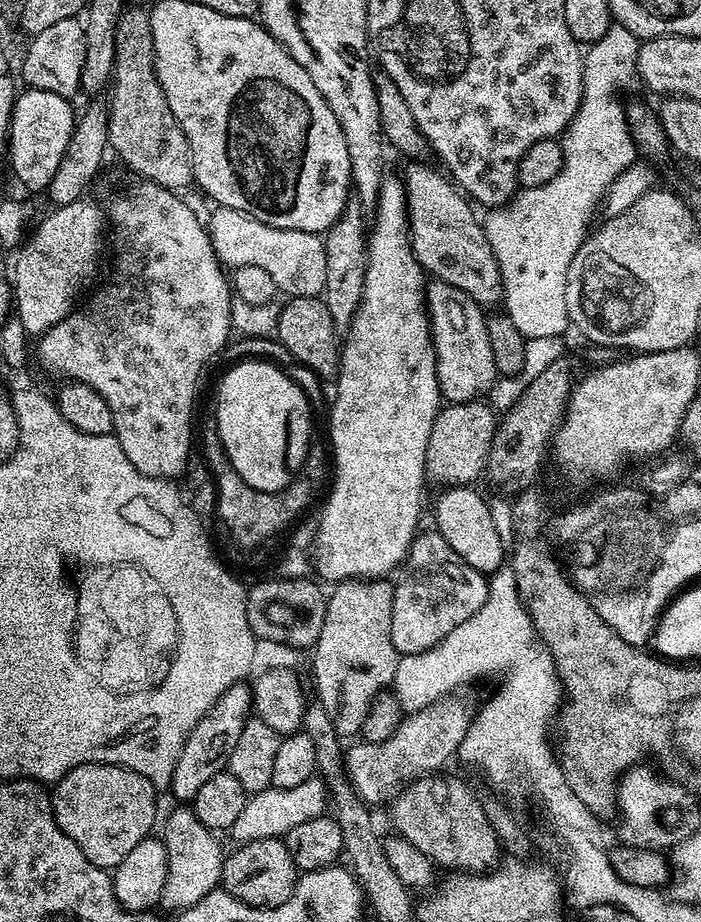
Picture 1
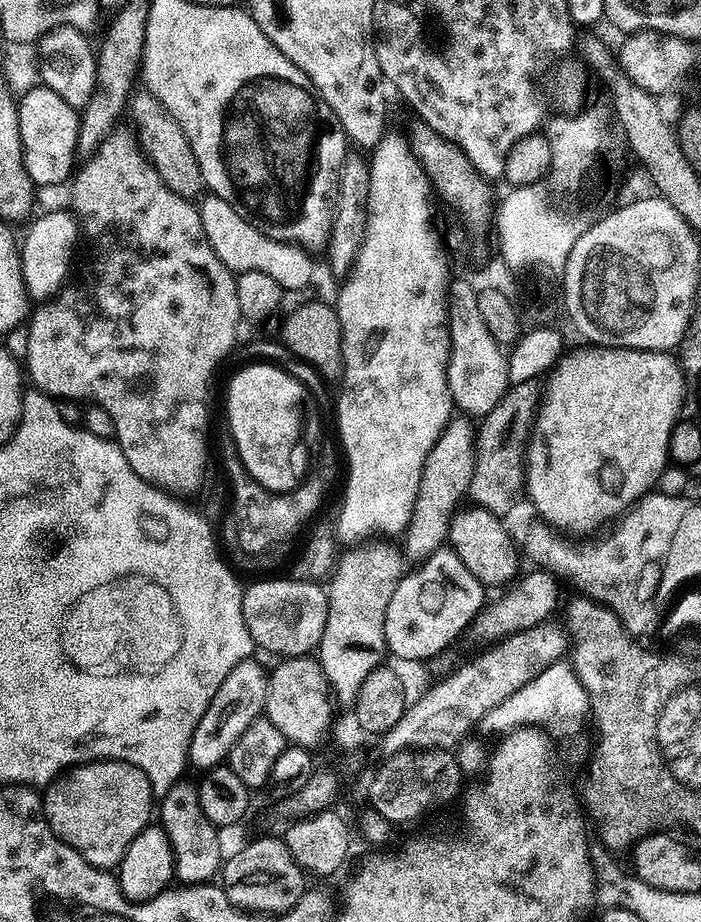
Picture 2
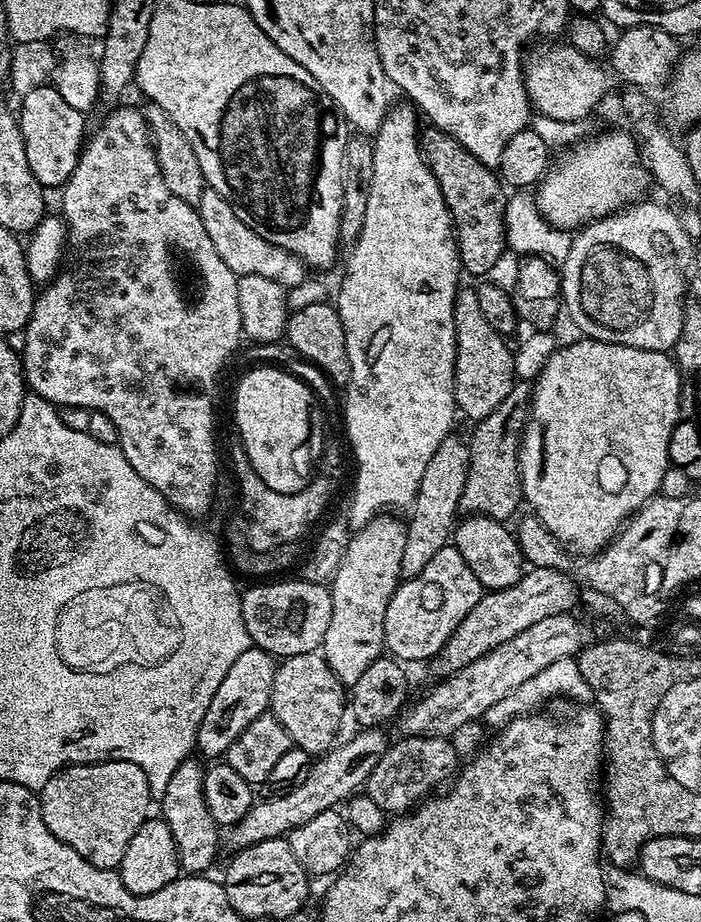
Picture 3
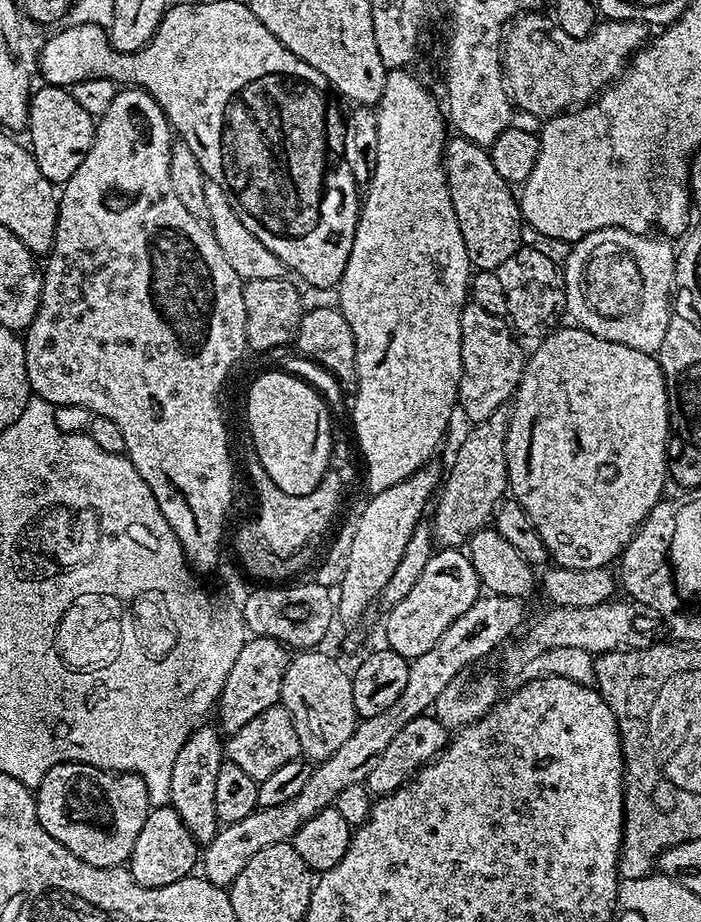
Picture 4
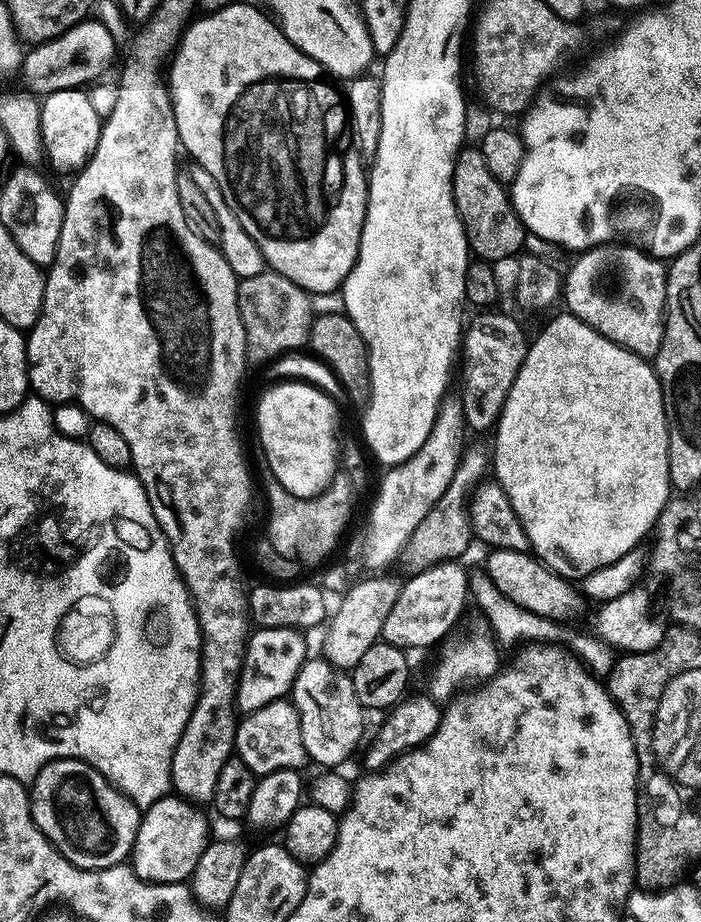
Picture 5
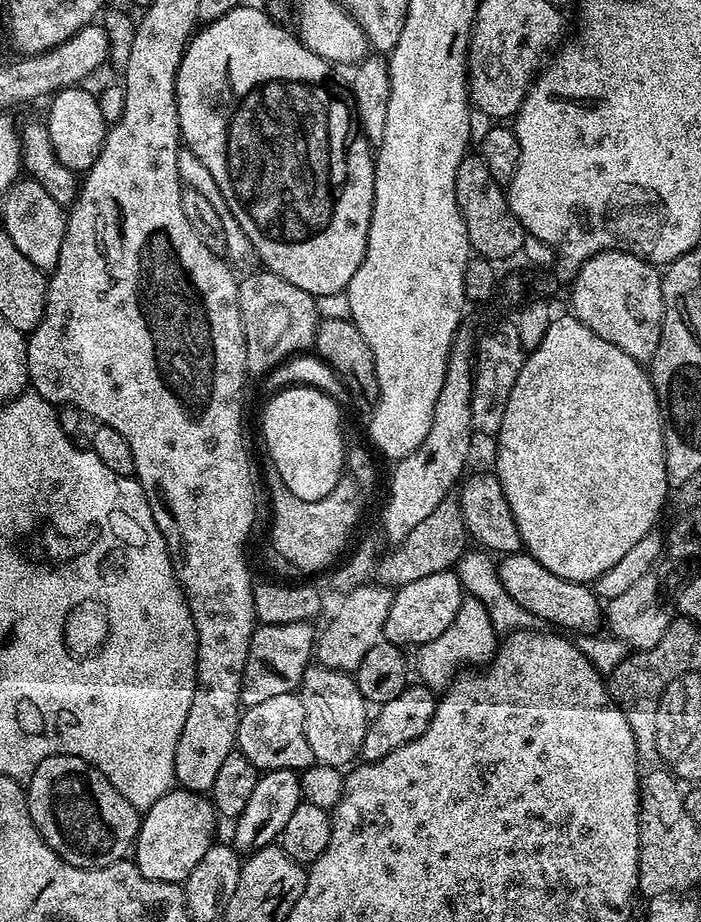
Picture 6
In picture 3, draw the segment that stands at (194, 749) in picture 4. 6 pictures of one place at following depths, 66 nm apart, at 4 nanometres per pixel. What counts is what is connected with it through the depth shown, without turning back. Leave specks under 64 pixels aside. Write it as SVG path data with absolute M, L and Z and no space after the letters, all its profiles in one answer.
M199 759L184 760L178 770L174 770L170 783L166 785L163 796L159 797L158 808L162 811L162 818L170 826L170 834L174 834L174 842L178 850L180 867L188 874L204 874L208 867L216 860L216 851L220 848L221 829L210 818L210 810L206 806L204 797L205 765Z

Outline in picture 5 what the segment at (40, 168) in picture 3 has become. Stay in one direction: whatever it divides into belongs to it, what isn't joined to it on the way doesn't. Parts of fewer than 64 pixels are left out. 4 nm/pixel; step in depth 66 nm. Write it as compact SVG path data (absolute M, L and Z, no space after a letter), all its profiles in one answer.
M67 88L49 92L40 105L40 138L44 143L47 163L52 163L56 172L75 174L87 164L98 146L102 117L90 106L84 88Z

